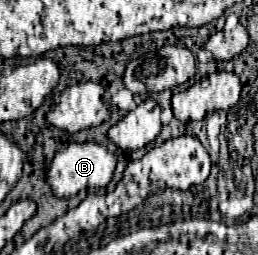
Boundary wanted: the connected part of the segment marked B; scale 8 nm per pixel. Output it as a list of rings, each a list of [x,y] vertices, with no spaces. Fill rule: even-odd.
[[[70,142],[66,150],[56,152],[48,168],[48,182],[58,198],[70,198],[84,188],[106,188],[114,176],[116,164],[118,156],[98,142],[84,142],[84,144]]]

